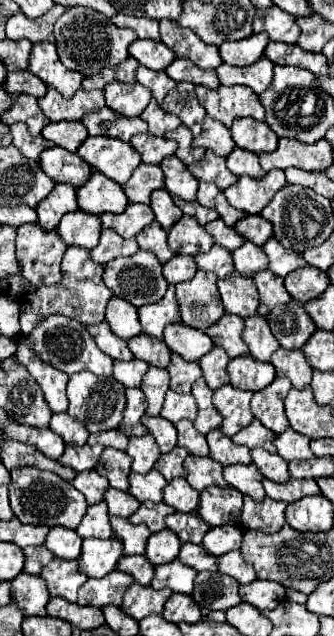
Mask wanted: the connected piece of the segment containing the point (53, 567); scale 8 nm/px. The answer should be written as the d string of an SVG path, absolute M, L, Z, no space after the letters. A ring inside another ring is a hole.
M52 559L40 575L52 597L62 597L70 603L76 603L78 589L88 579L78 571L78 561L64 561L64 559Z

